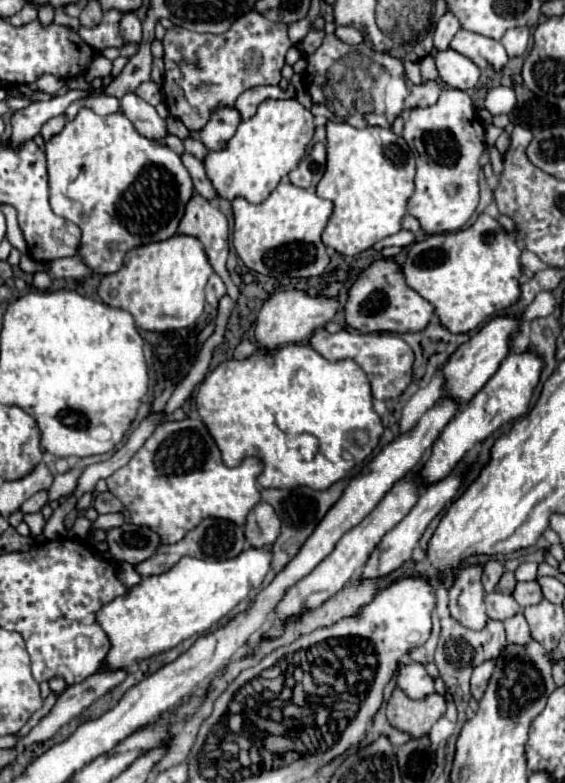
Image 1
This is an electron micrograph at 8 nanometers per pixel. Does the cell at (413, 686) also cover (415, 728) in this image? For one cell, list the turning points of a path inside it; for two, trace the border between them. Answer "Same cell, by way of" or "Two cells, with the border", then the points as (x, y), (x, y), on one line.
Two cells, with the border (397, 687), (401, 688), (402, 692), (405, 692), (405, 695), (408, 695), (411, 699), (422, 699), (435, 692)

